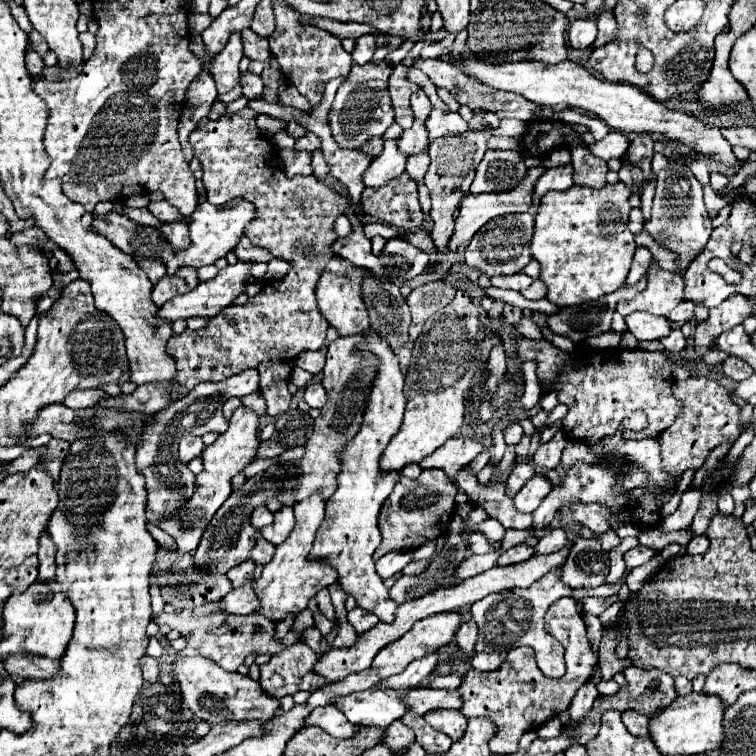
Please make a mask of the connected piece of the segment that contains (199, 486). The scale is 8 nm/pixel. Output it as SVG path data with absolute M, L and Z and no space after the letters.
M238 407L230 419L230 429L224 435L218 435L214 445L204 449L202 461L204 461L204 471L196 477L196 491L190 501L186 501L178 513L172 519L162 519L160 529L172 535L178 543L178 555L184 555L188 551L194 551L206 525L214 517L214 513L220 509L220 505L230 497L232 493L232 477L240 473L256 455L258 451L258 431L260 431L260 417L248 409L248 407Z

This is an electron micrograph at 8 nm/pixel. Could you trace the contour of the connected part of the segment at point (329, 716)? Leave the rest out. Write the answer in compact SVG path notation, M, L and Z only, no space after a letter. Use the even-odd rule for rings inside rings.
M318 707L318 709L314 709L312 715L308 717L306 725L318 725L326 733L330 733L332 737L338 737L338 739L356 737L356 733L360 731L360 725L350 723L344 717L344 713L336 707Z

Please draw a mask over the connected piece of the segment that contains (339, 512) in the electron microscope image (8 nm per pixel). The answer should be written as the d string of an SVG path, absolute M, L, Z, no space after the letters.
M368 329L362 333L362 337L364 341L360 343L360 351L370 351L378 357L378 371L366 401L360 431L356 433L356 437L352 437L352 441L348 441L348 449L340 453L338 489L332 495L332 499L326 503L326 515L318 527L316 541L310 551L310 559L322 561L332 569L336 569L340 587L346 591L346 595L356 599L358 607L366 609L368 613L374 613L384 623L392 623L398 605L392 599L388 599L388 591L374 569L372 555L382 539L378 529L380 507L388 499L400 477L400 473L396 471L382 475L378 459L388 447L388 441L398 433L402 425L404 407L406 407L406 395L402 391L404 373L400 371L396 355L392 353L388 341L384 341L378 335L378 331Z

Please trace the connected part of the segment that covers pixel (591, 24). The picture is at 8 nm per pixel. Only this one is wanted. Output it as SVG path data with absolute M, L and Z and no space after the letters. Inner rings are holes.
M576 19L568 27L568 43L574 49L588 49L596 39L596 21Z

